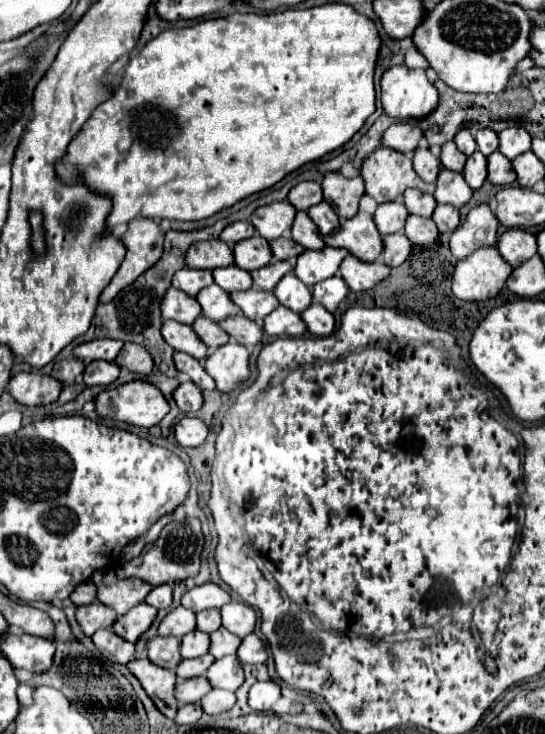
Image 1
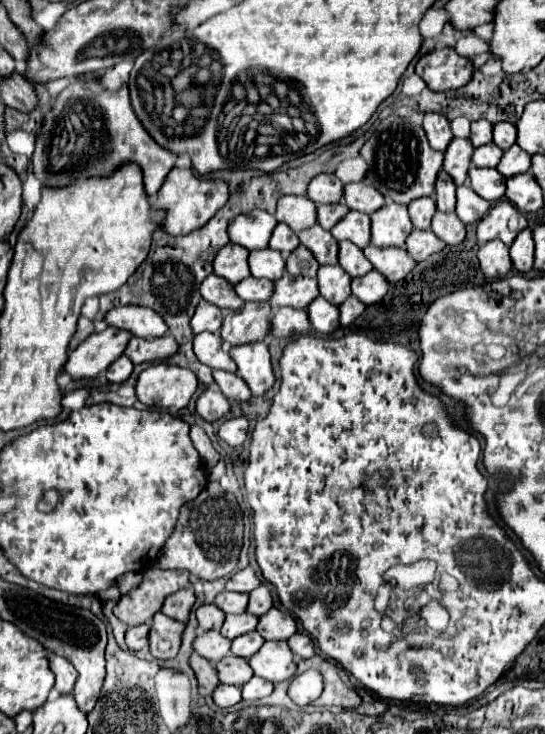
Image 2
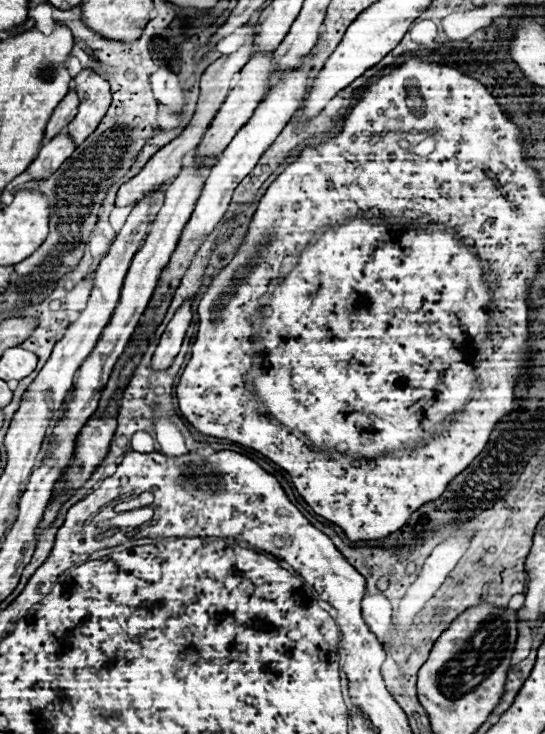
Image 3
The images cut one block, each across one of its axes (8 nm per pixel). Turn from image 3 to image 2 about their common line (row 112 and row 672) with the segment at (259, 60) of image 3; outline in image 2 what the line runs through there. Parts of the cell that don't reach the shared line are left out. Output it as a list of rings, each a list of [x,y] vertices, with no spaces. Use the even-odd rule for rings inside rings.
[[[226,656],[216,664],[216,672],[222,684],[234,684],[234,686],[244,686],[252,678],[252,670],[248,666],[246,658],[238,656]]]

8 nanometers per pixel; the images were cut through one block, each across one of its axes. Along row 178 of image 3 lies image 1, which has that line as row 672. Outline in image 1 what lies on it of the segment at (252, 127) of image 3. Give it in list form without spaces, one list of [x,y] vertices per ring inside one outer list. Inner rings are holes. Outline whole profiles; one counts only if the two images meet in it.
[[[234,654],[216,660],[208,672],[206,678],[210,680],[212,688],[222,688],[222,690],[230,690],[236,692],[238,686],[244,682],[244,672],[242,666],[238,664],[238,658]]]

